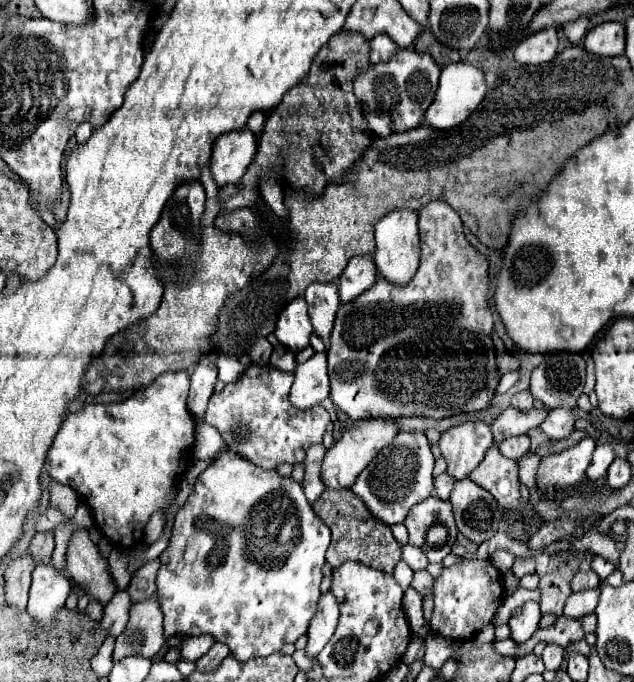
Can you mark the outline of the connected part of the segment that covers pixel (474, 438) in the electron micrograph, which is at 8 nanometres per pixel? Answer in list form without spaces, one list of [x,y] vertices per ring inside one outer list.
[[[464,422],[448,428],[440,436],[440,450],[448,464],[446,472],[456,480],[466,478],[492,444],[490,424],[486,422]]]

